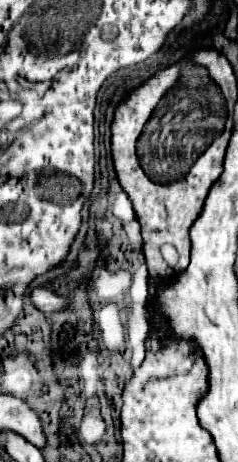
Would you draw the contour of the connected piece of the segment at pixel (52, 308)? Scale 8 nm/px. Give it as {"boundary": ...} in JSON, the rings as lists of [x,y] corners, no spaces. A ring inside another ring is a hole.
{"boundary":[[[35,288],[31,290],[31,302],[37,310],[49,314],[49,312],[57,312],[69,306],[67,298],[59,298],[55,292],[47,290],[47,288]]]}

